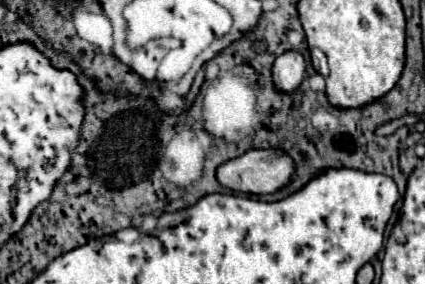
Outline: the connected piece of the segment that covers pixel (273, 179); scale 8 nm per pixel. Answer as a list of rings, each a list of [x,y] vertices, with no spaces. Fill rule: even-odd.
[[[252,149],[252,151],[246,151],[244,155],[240,155],[236,159],[230,159],[226,163],[222,163],[216,169],[216,179],[218,179],[220,185],[224,185],[232,191],[256,193],[258,195],[258,193],[274,193],[280,187],[288,185],[292,173],[294,173],[294,163],[286,153],[276,151],[276,149],[268,149],[268,151]]]

